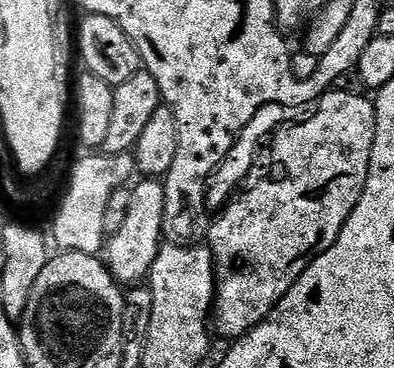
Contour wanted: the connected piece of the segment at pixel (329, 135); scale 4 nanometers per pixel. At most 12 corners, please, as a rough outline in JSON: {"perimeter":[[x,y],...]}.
{"perimeter":[[324,93],[206,243],[227,339],[272,314],[368,182],[375,104]]}

